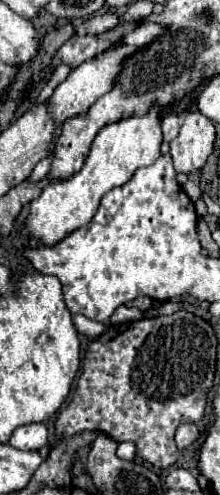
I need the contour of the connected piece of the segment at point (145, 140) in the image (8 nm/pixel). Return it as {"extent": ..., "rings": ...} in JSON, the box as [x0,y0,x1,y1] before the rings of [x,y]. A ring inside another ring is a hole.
{"extent":[25,107,161,247],"rings":[[[157,107],[145,117],[129,117],[117,123],[105,125],[89,151],[89,157],[83,169],[67,181],[53,181],[49,183],[41,197],[29,203],[29,217],[25,221],[25,231],[29,233],[29,247],[53,247],[61,239],[65,239],[75,229],[87,225],[95,211],[99,209],[99,201],[105,193],[115,187],[125,185],[139,167],[147,167],[159,159],[161,147],[161,123]]]}

